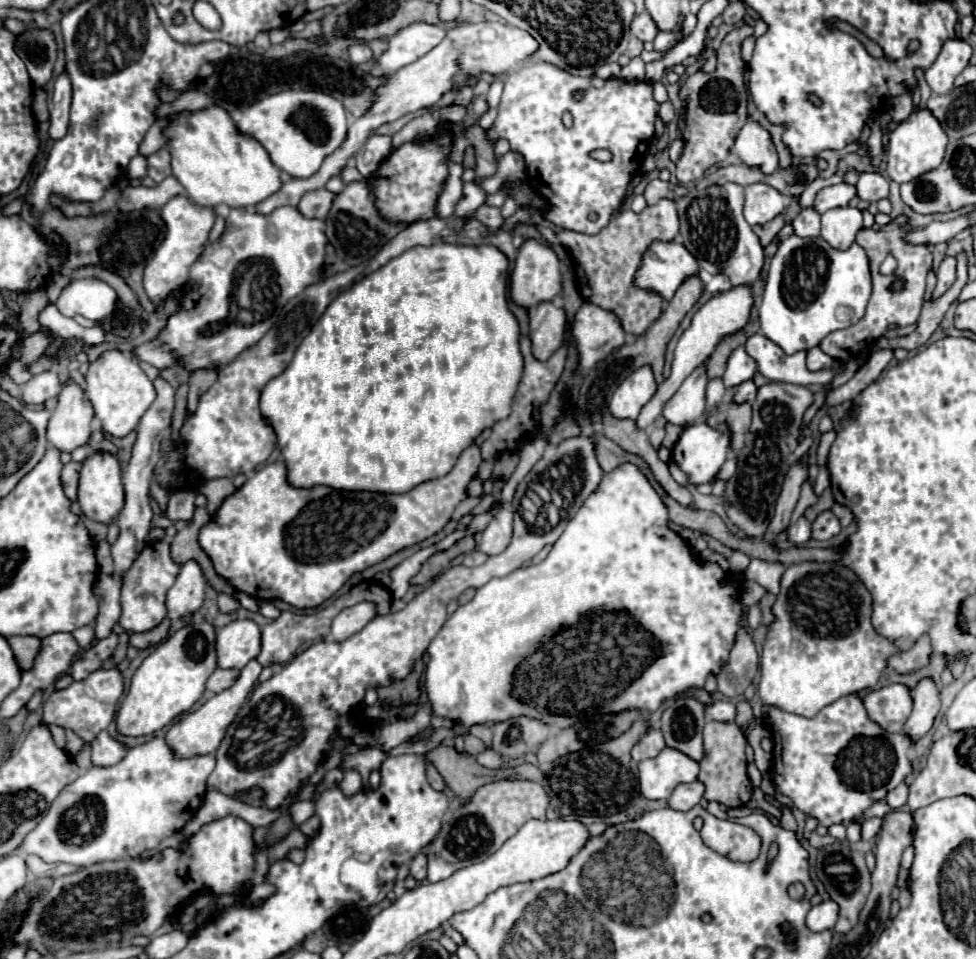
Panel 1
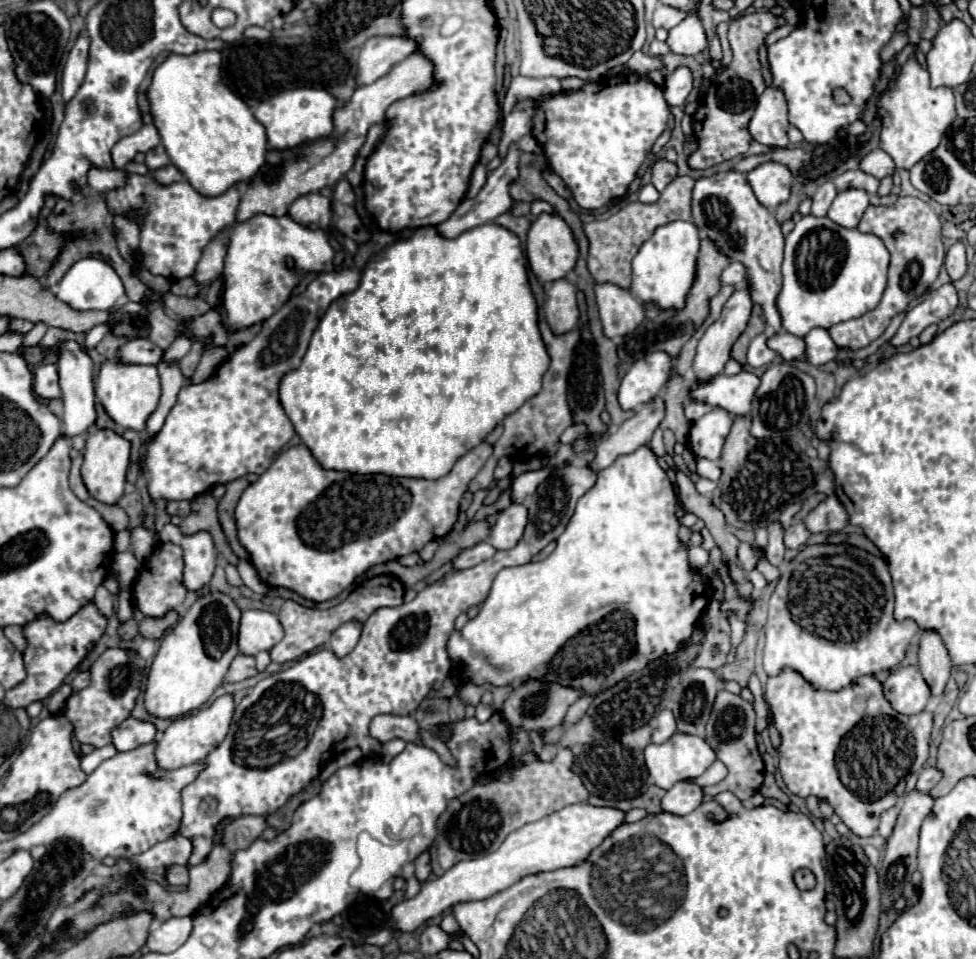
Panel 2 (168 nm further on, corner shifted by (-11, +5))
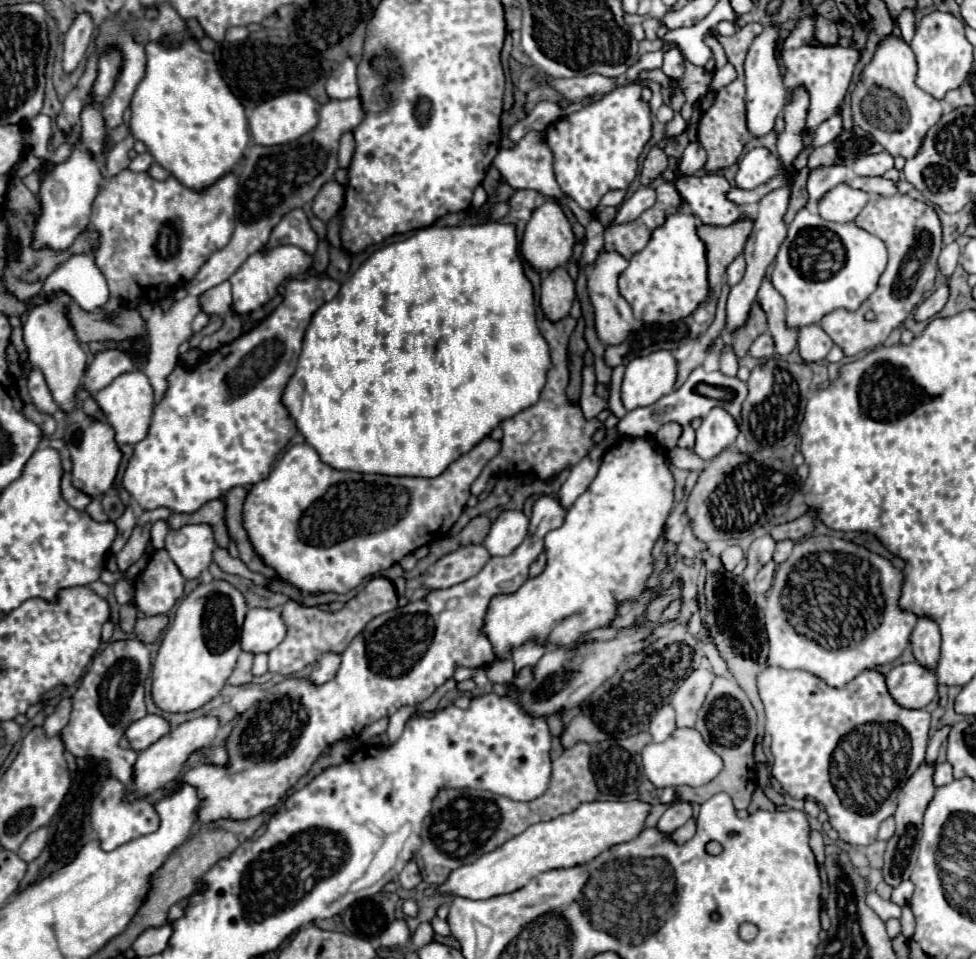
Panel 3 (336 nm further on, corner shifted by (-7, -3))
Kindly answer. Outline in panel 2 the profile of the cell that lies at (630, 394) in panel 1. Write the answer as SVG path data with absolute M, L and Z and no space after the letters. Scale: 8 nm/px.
M651 352L637 360L625 374L619 388L619 404L623 410L635 410L653 400L665 386L671 372L671 356Z

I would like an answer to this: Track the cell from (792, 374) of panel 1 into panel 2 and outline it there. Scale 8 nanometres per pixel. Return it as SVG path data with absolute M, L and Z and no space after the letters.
M775 332L773 336L767 338L769 348L773 348L773 352L777 352L785 362L805 362L805 342L793 334L787 332Z

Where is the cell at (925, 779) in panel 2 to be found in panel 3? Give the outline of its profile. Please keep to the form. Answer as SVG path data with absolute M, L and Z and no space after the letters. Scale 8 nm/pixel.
M941 762L941 764L937 764L933 782L935 782L935 786L945 786L945 784L953 782L953 768L951 768L949 762Z

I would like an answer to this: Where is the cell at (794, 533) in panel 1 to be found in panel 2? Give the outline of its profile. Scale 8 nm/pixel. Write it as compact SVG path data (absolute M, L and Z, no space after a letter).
M797 522L785 530L785 546L789 550L797 550L799 546L803 546L809 540L809 536L811 536L811 532L807 530L807 526L803 522Z

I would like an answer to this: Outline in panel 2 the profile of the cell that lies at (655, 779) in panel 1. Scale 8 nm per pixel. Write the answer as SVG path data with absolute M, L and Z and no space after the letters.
M677 732L665 744L649 744L645 748L645 764L647 764L649 776L663 790L673 788L673 784L677 784L681 780L699 778L715 762L715 758L717 758L715 752L709 748L709 744L703 738L681 734L681 732Z

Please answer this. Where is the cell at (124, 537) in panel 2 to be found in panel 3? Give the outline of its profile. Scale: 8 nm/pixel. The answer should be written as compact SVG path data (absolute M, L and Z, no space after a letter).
M127 506L127 510L123 512L123 516L121 516L119 520L115 520L115 526L117 526L117 536L115 536L115 540L113 540L111 550L117 554L117 552L125 546L127 538L131 536L131 532L133 532L133 528L135 528L135 514L133 514L131 506Z

